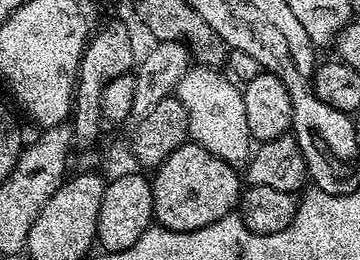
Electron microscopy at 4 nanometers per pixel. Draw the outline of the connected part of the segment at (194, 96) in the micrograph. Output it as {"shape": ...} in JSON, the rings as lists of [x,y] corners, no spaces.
{"shape":[[[193,66],[176,84],[174,95],[186,109],[188,139],[191,142],[202,145],[202,149],[214,153],[214,157],[232,167],[247,164],[254,140],[246,125],[246,105],[242,105],[244,92],[223,70]]]}

